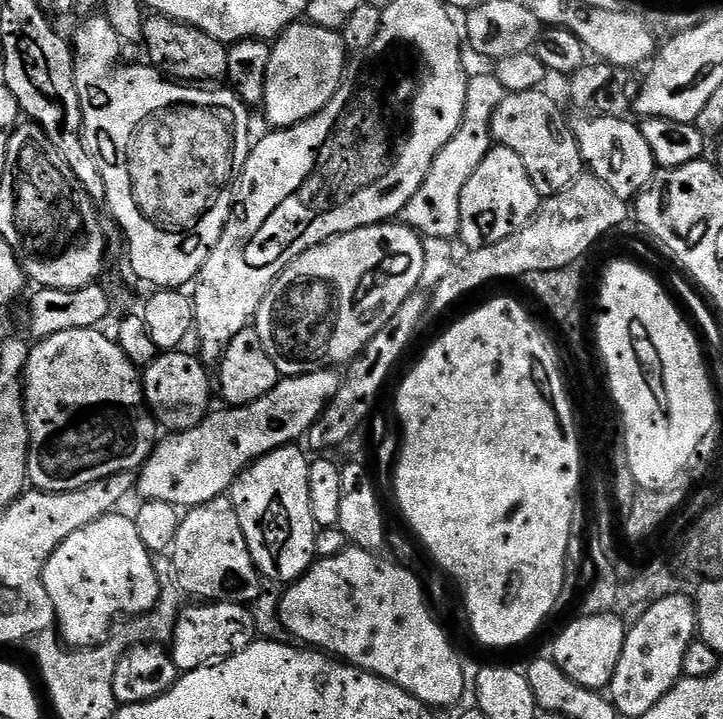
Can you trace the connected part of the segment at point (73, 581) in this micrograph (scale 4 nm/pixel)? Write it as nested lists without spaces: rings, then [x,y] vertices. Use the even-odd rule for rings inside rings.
[[[109,514],[90,522],[90,526],[82,526],[82,530],[74,530],[74,534],[59,544],[46,562],[44,589],[56,611],[55,623],[65,645],[95,648],[107,640],[109,632],[121,618],[151,613],[159,605],[156,603],[160,600],[160,580],[152,565],[153,553],[142,546],[142,537],[138,535],[135,519],[131,515],[120,515]]]

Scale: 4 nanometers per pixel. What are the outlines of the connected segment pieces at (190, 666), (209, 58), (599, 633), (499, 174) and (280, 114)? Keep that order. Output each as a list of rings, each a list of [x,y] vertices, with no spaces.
[[[196,602],[193,605],[177,618],[176,629],[170,632],[172,661],[181,673],[225,660],[236,652],[246,650],[257,639],[256,617],[251,607],[223,602]]]
[[[159,14],[145,15],[142,48],[148,51],[147,59],[157,69],[163,70],[177,82],[220,82],[228,75],[226,70],[228,45],[210,38],[210,34],[202,30],[183,24],[181,20],[172,20]]]
[[[615,611],[580,616],[557,634],[550,658],[560,667],[562,674],[566,674],[566,678],[574,678],[578,686],[604,690],[611,685],[614,670],[618,670],[618,658],[622,658],[622,646],[627,637],[625,624]]]
[[[494,146],[482,158],[482,166],[474,170],[470,182],[466,182],[466,190],[462,190],[462,226],[459,243],[471,250],[482,246],[494,246],[494,242],[502,242],[502,238],[510,238],[510,234],[519,232],[530,223],[540,211],[542,197],[530,182],[530,174],[526,166],[522,166],[522,158],[514,154],[514,150]]]
[[[297,22],[284,29],[279,36],[275,37],[270,54],[270,66],[266,66],[266,94],[262,105],[262,113],[268,119],[268,128],[289,128],[322,110],[330,98],[338,90],[338,86],[344,77],[346,67],[346,49],[344,40],[339,31],[330,28],[319,28],[307,22]]]

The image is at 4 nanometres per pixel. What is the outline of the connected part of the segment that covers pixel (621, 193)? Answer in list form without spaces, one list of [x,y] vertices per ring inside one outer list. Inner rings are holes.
[[[584,114],[581,120],[573,119],[571,121],[572,130],[576,133],[576,141],[580,147],[580,153],[584,159],[587,171],[598,177],[602,182],[606,182],[606,186],[610,186],[610,190],[614,190],[614,194],[618,194],[618,198],[632,202],[636,197],[648,187],[648,183],[656,177],[658,165],[654,154],[650,154],[650,145],[647,144],[646,138],[642,138],[639,123],[631,124],[628,118],[624,116],[610,116],[607,114],[597,115],[597,120],[591,120],[591,115]]]

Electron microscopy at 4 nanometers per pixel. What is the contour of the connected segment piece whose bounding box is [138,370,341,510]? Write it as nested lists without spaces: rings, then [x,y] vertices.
[[[332,370],[308,372],[305,376],[290,376],[281,379],[279,384],[252,404],[221,407],[221,412],[209,411],[198,426],[187,428],[185,432],[172,432],[161,439],[153,448],[151,456],[144,461],[138,472],[138,496],[141,501],[157,500],[170,502],[177,509],[196,508],[225,495],[231,489],[236,477],[254,460],[260,460],[276,448],[287,448],[297,443],[296,439],[307,437],[312,424],[328,407],[340,388],[341,377]]]

